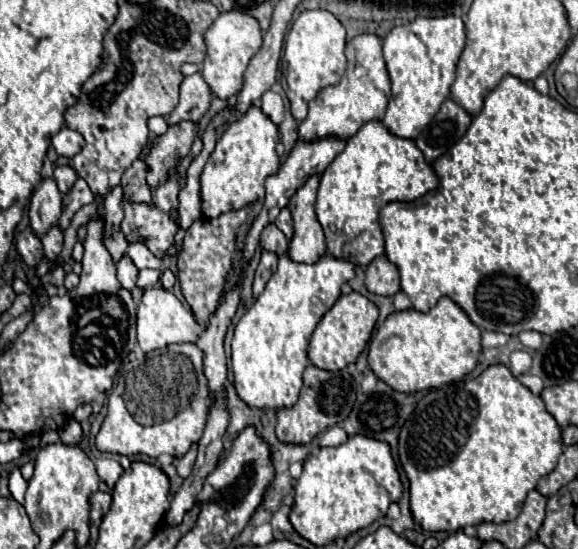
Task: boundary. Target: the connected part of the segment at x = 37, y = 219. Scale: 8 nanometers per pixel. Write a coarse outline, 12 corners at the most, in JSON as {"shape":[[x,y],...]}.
{"shape":[[47,178],[31,196],[29,222],[41,238],[61,214],[61,192]]}

